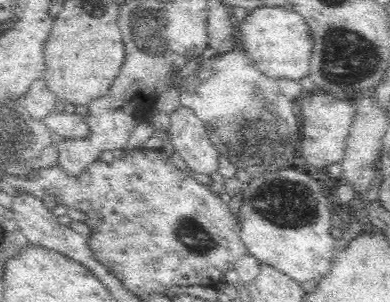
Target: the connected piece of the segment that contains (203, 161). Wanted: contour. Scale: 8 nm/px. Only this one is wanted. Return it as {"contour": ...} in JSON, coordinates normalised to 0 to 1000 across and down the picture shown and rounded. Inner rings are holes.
{"contour":[[[464,344],[431,371],[438,397],[433,434],[441,490],[462,510],[490,563],[541,579],[559,543],[559,497],[536,460],[533,424],[505,371]]]}

